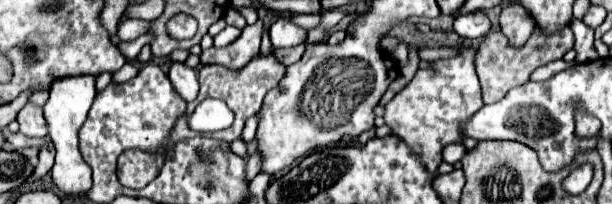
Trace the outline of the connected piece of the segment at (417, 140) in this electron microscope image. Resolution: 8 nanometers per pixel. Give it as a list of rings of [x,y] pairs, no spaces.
[[[457,46],[457,54],[451,58],[443,58],[443,60],[433,60],[429,62],[429,68],[417,70],[415,78],[399,92],[395,94],[395,98],[391,102],[385,104],[385,124],[391,128],[391,134],[397,136],[399,140],[403,140],[411,152],[415,156],[419,156],[419,160],[425,164],[427,172],[435,174],[437,166],[441,164],[441,150],[451,144],[451,142],[461,142],[463,134],[459,132],[459,124],[463,120],[467,120],[469,116],[473,116],[481,106],[481,90],[479,90],[479,80],[475,74],[475,54],[477,50],[471,46]]]

